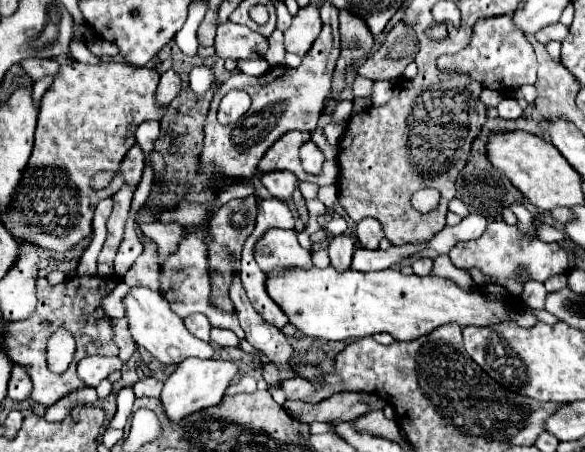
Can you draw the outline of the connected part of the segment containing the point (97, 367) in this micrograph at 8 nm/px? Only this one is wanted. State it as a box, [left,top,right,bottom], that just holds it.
[78,356,122,386]

